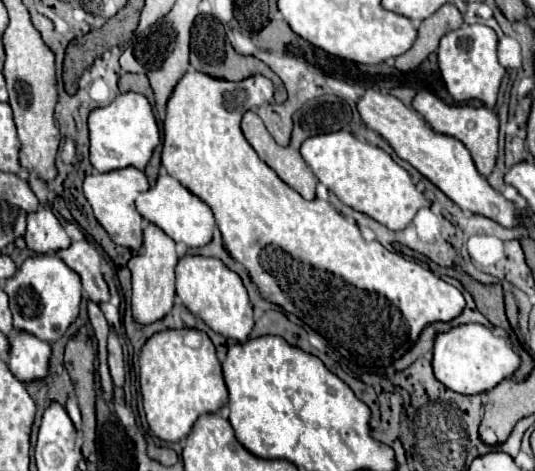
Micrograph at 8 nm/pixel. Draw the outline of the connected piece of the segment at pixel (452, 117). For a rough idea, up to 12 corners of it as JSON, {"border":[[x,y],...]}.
{"border":[[419,91],[411,107],[459,139],[487,177],[499,119],[489,107],[447,105]]}

